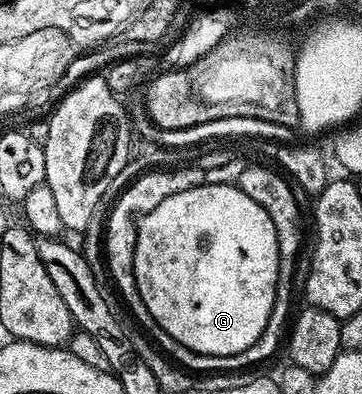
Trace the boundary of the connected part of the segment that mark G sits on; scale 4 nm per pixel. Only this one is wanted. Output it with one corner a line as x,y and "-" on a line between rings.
222,181
203,183
199,187
185,189
181,193
173,193
169,197
165,197
165,201
161,201
161,205
157,205
157,209
153,209
139,220
137,245
135,246
135,280
145,309
149,309
149,313
153,313
157,325
161,325
161,329
165,329
165,333
169,333
169,337
175,338
181,345
185,345
197,353
229,355
249,349
249,345
253,345
253,341
257,341
257,337
261,337
261,333
269,321
269,313
273,309
278,277
278,257
277,233
273,221
269,221
269,213
265,213
265,209
261,209
261,205
257,205
257,201
253,201
253,197
245,197
245,193
237,185
231,184
230,187
229,184
222,183

